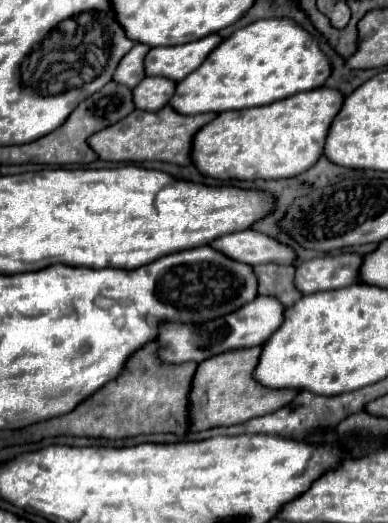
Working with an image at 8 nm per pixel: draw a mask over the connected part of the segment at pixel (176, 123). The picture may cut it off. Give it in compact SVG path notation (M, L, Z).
M164 106L160 112L142 112L134 110L128 118L92 134L88 138L90 148L98 154L100 160L106 162L172 162L178 166L190 164L190 146L194 134L208 124L216 114L198 114L198 116L182 116L176 114L170 106Z

